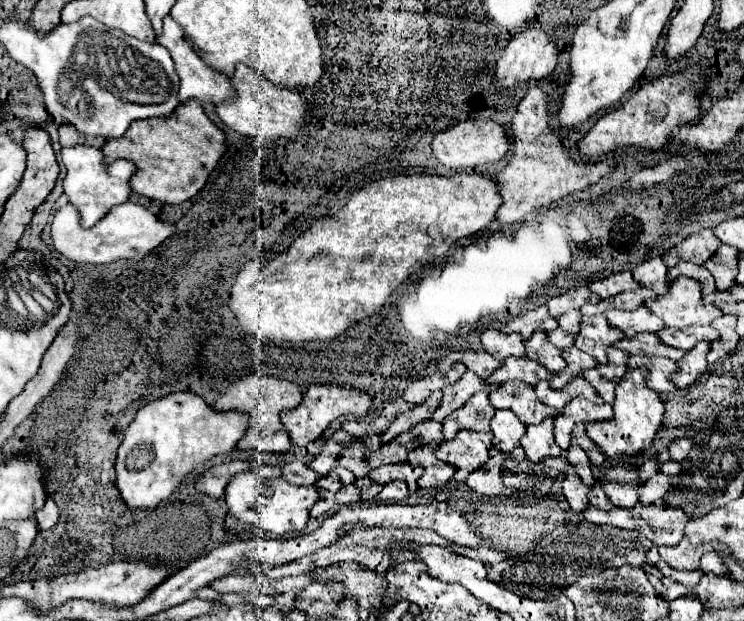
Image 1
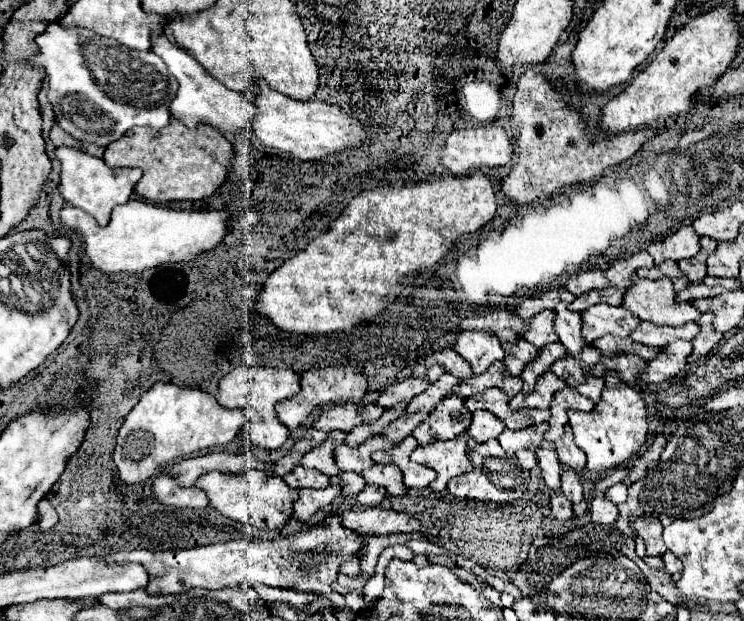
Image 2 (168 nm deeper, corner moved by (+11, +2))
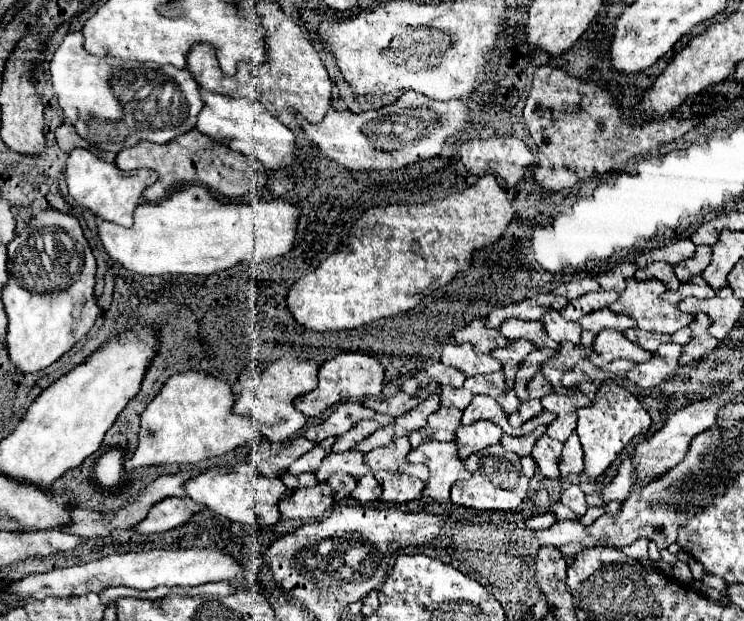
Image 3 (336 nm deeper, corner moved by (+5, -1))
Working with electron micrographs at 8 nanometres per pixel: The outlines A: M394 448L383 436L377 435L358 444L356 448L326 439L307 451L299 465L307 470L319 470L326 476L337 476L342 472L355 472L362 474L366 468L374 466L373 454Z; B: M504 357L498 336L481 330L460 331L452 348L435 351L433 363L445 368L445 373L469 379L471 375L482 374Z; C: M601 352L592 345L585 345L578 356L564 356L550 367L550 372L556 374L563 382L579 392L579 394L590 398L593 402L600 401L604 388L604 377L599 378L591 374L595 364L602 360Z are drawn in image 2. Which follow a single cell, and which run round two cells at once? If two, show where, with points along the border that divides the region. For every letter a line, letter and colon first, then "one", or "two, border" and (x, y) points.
A: two, border (340, 443), (333, 450), (334, 463), (340, 472)
B: two, border (451, 348), (469, 364), (473, 374)
C: one

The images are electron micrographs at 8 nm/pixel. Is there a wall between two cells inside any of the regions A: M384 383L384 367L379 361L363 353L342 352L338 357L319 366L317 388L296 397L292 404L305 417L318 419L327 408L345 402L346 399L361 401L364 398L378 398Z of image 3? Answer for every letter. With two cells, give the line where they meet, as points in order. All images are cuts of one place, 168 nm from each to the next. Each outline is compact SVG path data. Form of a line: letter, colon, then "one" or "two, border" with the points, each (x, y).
A: one

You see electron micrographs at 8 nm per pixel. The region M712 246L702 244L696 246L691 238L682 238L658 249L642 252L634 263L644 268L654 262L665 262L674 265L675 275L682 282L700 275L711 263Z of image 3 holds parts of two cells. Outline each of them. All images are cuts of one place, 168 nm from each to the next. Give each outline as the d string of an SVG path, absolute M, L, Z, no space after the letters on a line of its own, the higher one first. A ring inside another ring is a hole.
M682 238L670 243L670 245L642 252L634 260L634 263L638 265L638 268L644 268L654 262L665 262L675 265L686 261L686 259L690 259L692 255L695 255L695 251L696 245L691 238Z
M702 244L696 246L695 255L692 255L690 259L682 261L679 264L674 265L675 275L682 282L687 282L689 279L700 275L711 263L712 259L712 246Z

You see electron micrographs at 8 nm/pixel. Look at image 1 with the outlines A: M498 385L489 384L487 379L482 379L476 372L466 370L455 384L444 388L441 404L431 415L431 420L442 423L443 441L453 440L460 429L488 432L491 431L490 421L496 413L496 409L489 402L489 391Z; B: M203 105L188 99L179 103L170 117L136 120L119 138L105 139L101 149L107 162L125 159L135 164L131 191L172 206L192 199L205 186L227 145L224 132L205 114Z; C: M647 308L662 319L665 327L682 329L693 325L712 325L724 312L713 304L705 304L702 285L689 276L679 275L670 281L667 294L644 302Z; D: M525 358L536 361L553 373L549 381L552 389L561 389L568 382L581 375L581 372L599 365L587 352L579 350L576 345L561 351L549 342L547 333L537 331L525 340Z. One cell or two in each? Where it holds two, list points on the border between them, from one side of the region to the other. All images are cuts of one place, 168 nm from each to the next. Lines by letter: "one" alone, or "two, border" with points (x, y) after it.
A: two, border (489, 390), (486, 388), (474, 393), (441, 422)
B: one
C: one
D: two, border (562, 351), (561, 356), (566, 364), (558, 372), (553, 373)

